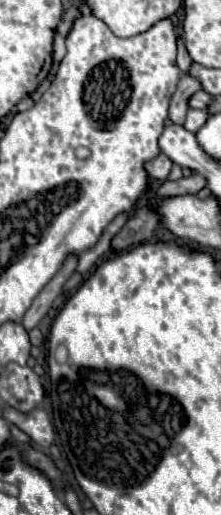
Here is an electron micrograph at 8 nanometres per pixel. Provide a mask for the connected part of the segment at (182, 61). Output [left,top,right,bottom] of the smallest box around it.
[177,36,191,74]

